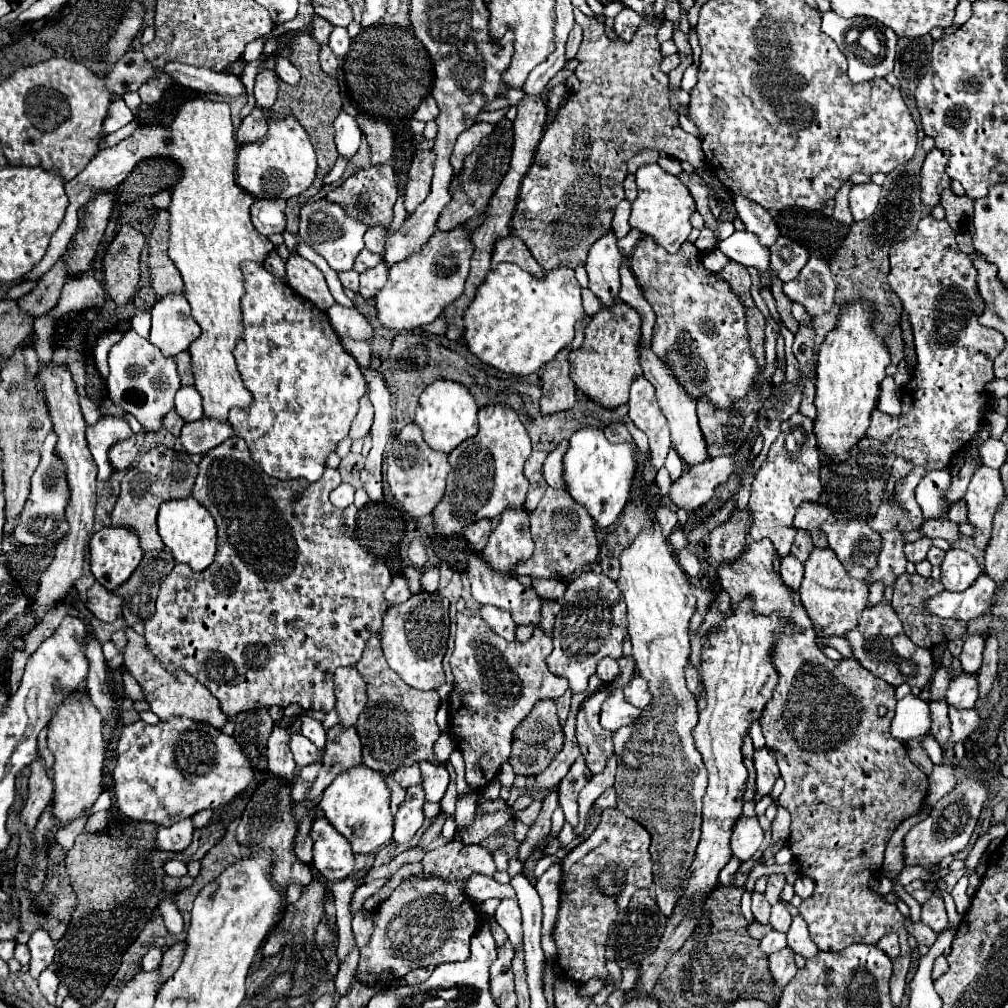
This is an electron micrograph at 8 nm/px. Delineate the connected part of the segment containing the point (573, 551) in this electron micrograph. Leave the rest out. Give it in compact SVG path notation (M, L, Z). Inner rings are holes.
M546 489L538 507L530 513L530 533L534 539L534 553L528 561L522 561L514 569L514 575L568 581L570 577L580 575L584 567L588 569L592 563L596 563L598 537L594 531L594 521L588 517L586 509L572 501L572 497L562 489Z

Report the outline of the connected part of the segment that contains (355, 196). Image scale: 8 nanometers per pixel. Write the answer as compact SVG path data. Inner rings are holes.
M372 165L368 169L360 169L354 175L350 175L344 183L340 183L334 191L326 195L328 201L334 201L346 209L350 217L358 217L358 221L366 225L378 225L388 229L392 225L392 209L398 199L398 189L396 189L396 179L394 171L390 165Z

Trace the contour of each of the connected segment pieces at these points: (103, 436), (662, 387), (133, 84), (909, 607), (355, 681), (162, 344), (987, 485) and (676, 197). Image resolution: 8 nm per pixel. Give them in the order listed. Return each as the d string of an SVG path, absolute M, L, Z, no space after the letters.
M104 417L96 425L86 425L86 441L98 467L100 481L108 481L110 475L114 473L112 465L108 463L110 445L124 441L128 437L132 437L132 429L128 421L122 417Z
M640 339L638 349L640 349L640 365L644 371L644 377L654 385L660 409L662 409L664 417L668 419L668 425L672 431L672 447L678 451L680 459L688 465L698 465L698 463L706 461L708 455L706 455L706 443L704 443L704 437L702 437L702 431L698 425L698 417L696 417L696 399L692 399L688 393L684 393L684 389L678 385L674 373L670 373L668 365L658 355L654 355L650 345L644 345Z
M128 51L104 77L104 83L112 95L122 97L128 91L138 91L152 77L156 77L156 67L144 59L142 51Z
M904 573L904 575L898 577L896 583L894 583L892 609L896 611L898 619L902 621L904 629L906 629L906 635L908 635L912 641L916 641L918 647L930 649L930 647L934 647L934 645L938 645L938 643L946 643L946 641L956 639L956 637L960 637L960 639L966 637L966 623L962 623L962 621L956 621L956 619L940 619L940 617L931 614L929 614L928 620L928 614L924 611L924 603L926 603L930 597L938 595L940 591L944 591L944 585L942 585L940 581L924 579L924 577L920 577L918 573L914 573L914 575Z
M338 667L334 673L336 713L344 727L352 727L358 721L366 705L366 681L354 667Z
M168 295L152 307L152 329L148 341L166 357L188 351L190 343L200 335L198 323L192 319L190 305L184 295Z
M978 467L968 491L964 495L964 501L968 505L968 523L974 527L974 543L980 551L988 545L990 531L992 531L992 519L998 511L998 505L1002 503L1004 487L1000 481L1000 471L990 467Z
M656 163L642 165L636 171L636 185L638 185L638 197L632 201L630 225L634 229L638 229L640 233L650 235L668 253L676 253L680 249L680 245L688 239L690 231L692 231L690 215L696 211L692 195L688 193L684 183L676 175L666 173Z

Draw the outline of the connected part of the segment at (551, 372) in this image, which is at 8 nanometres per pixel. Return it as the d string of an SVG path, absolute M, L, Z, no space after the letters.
M562 349L562 353L558 353L554 361L546 363L542 371L542 413L558 413L570 409L576 403L576 385L568 373L568 349Z

